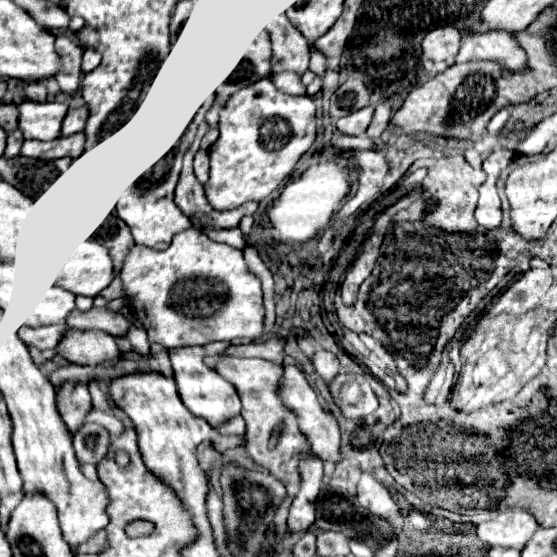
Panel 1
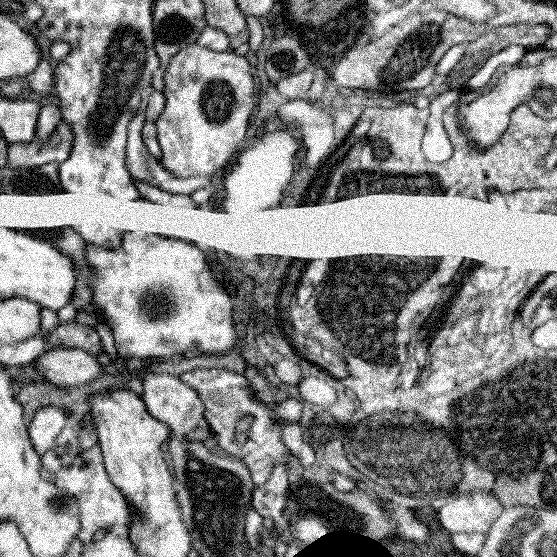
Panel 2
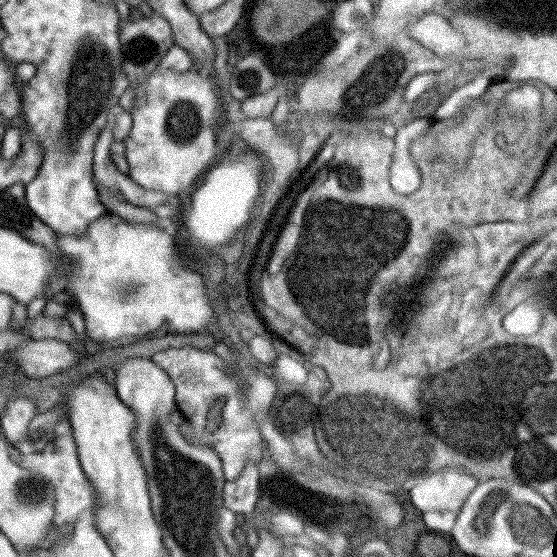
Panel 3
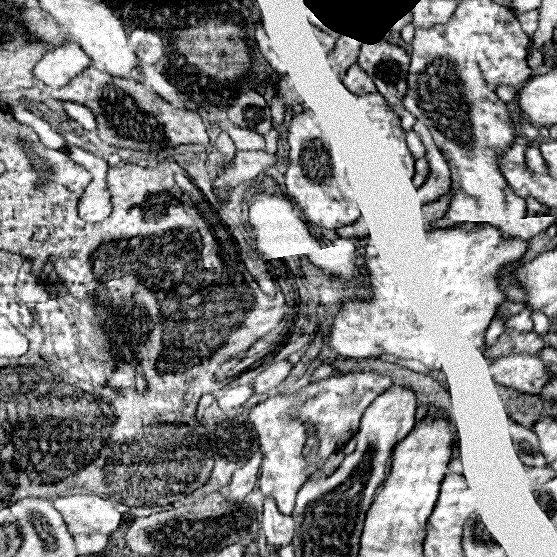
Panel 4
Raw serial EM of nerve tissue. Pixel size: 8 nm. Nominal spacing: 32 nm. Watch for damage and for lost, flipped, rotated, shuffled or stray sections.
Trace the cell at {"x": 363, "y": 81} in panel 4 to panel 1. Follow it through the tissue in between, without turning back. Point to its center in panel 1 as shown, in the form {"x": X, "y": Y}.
{"x": 289, "y": 82}

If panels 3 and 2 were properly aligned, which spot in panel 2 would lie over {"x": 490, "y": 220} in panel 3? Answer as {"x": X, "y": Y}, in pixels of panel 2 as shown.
{"x": 524, "y": 187}

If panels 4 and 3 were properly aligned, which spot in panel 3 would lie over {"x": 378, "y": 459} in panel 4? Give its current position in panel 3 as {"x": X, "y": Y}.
{"x": 144, "y": 426}

